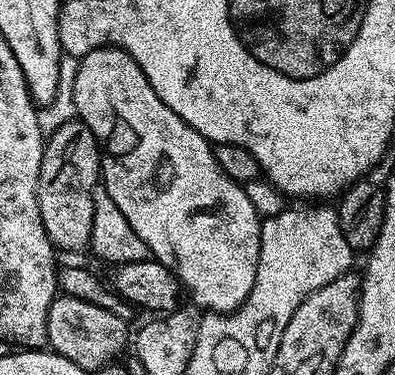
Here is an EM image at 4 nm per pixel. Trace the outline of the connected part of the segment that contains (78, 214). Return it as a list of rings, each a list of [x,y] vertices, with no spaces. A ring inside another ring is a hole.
[[[79,118],[71,119],[62,125],[62,129],[47,136],[36,182],[36,196],[42,225],[53,247],[61,252],[80,251],[89,246],[94,225],[93,192],[102,179],[100,157],[100,142]]]

